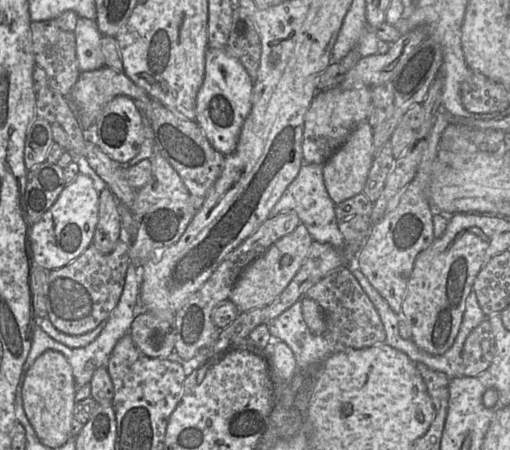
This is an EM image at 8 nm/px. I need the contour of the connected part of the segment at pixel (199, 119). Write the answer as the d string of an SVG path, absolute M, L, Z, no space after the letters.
M207 48L204 80L196 96L195 121L212 147L223 155L233 153L237 147L241 128L252 108L253 83L241 63L225 49Z

